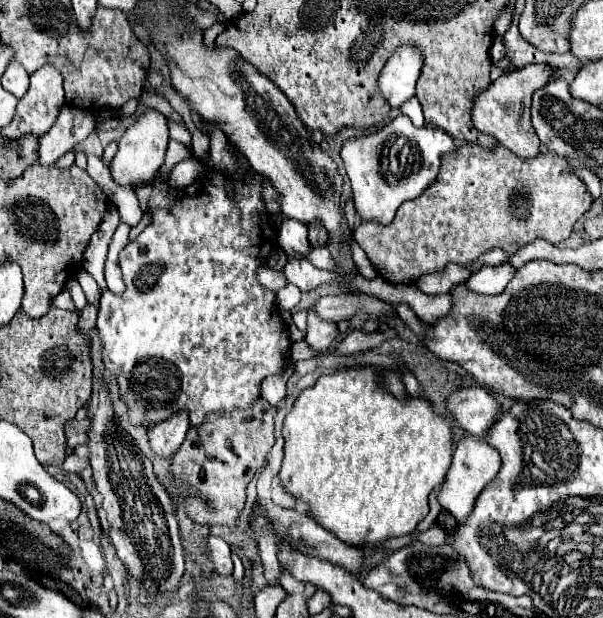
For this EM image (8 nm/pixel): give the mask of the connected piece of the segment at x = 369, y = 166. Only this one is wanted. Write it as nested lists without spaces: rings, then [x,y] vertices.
[[[398,115],[378,133],[352,141],[348,139],[342,147],[340,157],[352,183],[356,213],[360,215],[360,219],[368,223],[372,221],[378,225],[388,225],[404,201],[416,199],[418,195],[422,195],[422,191],[426,191],[426,187],[436,181],[442,157],[452,153],[454,149],[454,141],[442,129],[430,125],[414,127],[406,115]]]

